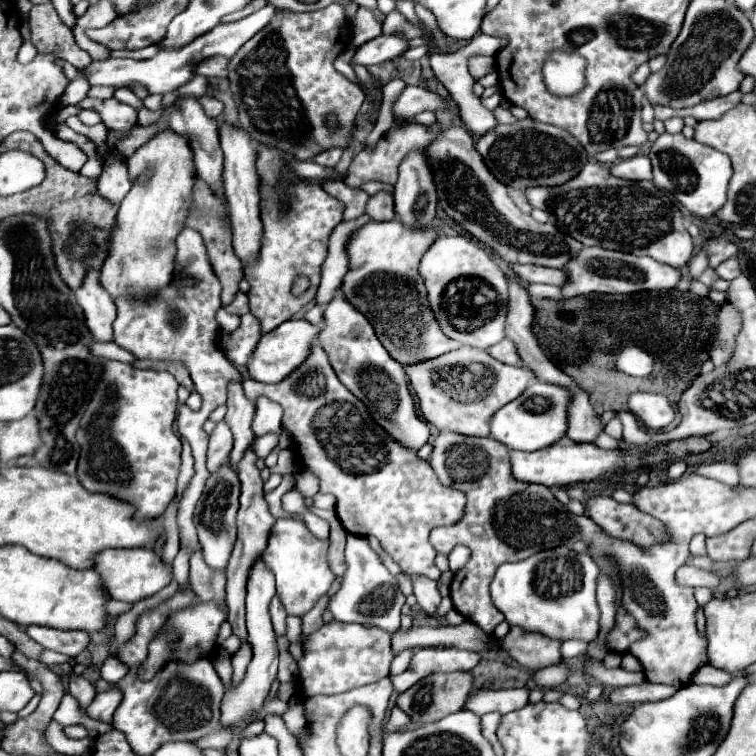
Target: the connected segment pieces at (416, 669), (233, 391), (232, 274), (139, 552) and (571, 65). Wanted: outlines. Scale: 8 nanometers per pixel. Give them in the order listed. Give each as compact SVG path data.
M418 649L410 661L410 667L404 673L392 677L392 685L398 693L402 693L428 675L470 671L478 661L480 661L480 655L472 655L472 651Z
M234 381L228 385L228 413L224 417L226 425L234 435L234 449L230 453L230 467L238 471L238 461L244 457L246 449L252 445L256 435L250 425L254 419L254 403L244 397L242 383Z
M196 177L196 181L194 181L192 197L194 197L194 201L192 201L190 213L186 217L186 227L200 231L200 235L204 237L204 245L206 245L210 263L212 263L214 273L216 273L216 277L220 279L220 285L222 285L222 305L228 305L234 299L234 295L238 293L238 283L244 279L240 259L236 257L236 253L232 249L232 229L228 225L224 225L224 223L228 223L228 219L224 219L224 217L228 217L226 215L228 211L226 211L226 207L220 205L220 201L210 191L208 183L200 177Z
M104 549L94 559L94 571L100 575L102 585L110 599L136 603L140 599L146 599L154 593L158 593L162 587L166 587L172 579L172 569L162 565L162 559L152 549Z
M564 51L552 53L544 63L544 83L554 95L574 95L584 87L584 59Z

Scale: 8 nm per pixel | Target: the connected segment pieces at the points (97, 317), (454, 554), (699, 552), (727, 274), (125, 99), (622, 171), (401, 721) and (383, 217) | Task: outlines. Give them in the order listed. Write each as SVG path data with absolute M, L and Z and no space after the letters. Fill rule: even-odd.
M90 271L80 289L76 289L78 305L84 309L86 327L90 329L96 341L110 341L112 337L112 323L116 319L116 305L114 299L102 291L98 283L98 271Z
M463 545L456 546L449 554L450 570L456 573L466 565L471 555L469 548Z
M694 535L692 537L692 541L690 541L690 553L694 555L694 557L702 557L702 555L706 555L706 545L704 545L704 535Z
M736 257L726 259L724 263L720 263L720 265L716 267L716 273L718 273L718 277L722 277L722 279L726 279L726 281L736 279L736 277L740 275L740 265L738 265L738 259L736 259Z
M116 91L114 97L116 97L118 101L122 101L122 103L126 103L126 105L132 105L134 109L140 109L140 107L142 107L142 101L140 101L132 91Z
M634 155L630 159L622 159L622 161L614 161L612 165L608 165L610 173L620 177L620 179L628 179L628 181L644 181L644 179L652 179L652 167L650 167L650 159L646 155Z
M394 707L394 709L390 711L388 723L386 723L386 731L396 731L398 727L402 727L402 725L406 725L406 723L410 723L410 721L408 721L408 715L404 715L404 711L400 711L398 707Z
M376 193L376 195L372 195L368 205L366 205L366 215L372 221L392 221L396 217L392 195L390 193Z

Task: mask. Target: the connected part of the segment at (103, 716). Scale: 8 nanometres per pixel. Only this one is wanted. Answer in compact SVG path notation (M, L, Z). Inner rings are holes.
M110 689L106 693L98 693L96 699L90 703L90 707L86 709L86 713L88 713L88 717L92 717L96 721L112 723L112 715L114 715L118 703L120 703L120 693L116 689Z

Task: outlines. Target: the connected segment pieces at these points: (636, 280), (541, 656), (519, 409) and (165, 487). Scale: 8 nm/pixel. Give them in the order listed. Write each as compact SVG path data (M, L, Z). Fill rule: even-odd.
M582 247L564 267L566 283L560 287L562 297L576 297L586 293L638 293L638 291L668 291L680 279L680 269L654 261L652 257L638 257L632 253L608 251L602 247Z
M512 627L508 631L504 645L508 647L508 655L530 671L540 671L560 661L560 641L520 631L520 627Z
M530 383L528 389L506 407L498 409L490 419L490 437L504 443L508 449L536 451L552 445L566 433L568 391L548 383Z
M100 359L100 365L100 381L76 431L80 445L76 477L86 491L114 495L136 507L136 521L154 521L176 495L182 451L172 429L178 415L178 381L166 371L136 369L120 361Z

